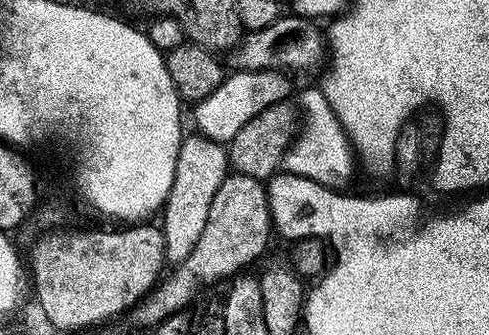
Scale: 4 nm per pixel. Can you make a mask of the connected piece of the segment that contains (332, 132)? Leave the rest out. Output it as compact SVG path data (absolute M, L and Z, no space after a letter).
M320 88L307 89L301 92L295 107L298 113L295 138L282 158L281 169L290 175L303 176L315 180L331 190L340 190L343 183L343 165L354 162L355 155L347 142L343 127L328 105L327 98Z

